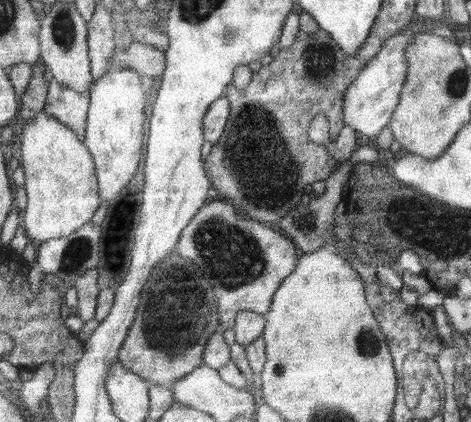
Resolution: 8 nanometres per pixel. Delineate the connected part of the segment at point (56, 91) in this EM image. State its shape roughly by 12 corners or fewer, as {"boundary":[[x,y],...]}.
{"boundary":[[54,78],[45,111],[85,141],[92,90]]}

